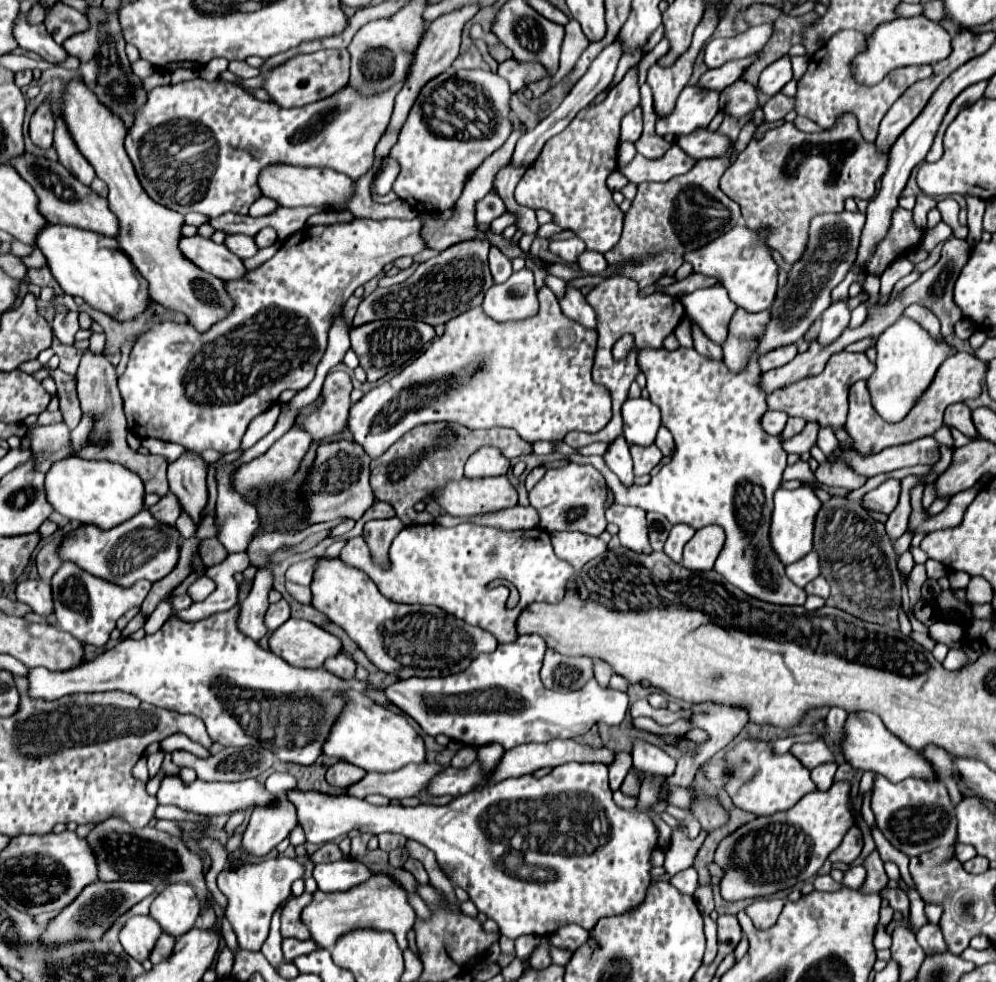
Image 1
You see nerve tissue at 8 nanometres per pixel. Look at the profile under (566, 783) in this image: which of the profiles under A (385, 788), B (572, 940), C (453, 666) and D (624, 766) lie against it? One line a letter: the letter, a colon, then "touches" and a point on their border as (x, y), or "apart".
A: touches (356, 797)
B: touches (570, 924)
C: apart
D: touches (608, 779)

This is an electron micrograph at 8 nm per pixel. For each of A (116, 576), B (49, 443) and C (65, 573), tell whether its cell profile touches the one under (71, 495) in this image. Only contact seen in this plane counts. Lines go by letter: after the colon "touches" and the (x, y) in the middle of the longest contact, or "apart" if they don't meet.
A: touches (115, 525)
B: touches (54, 463)
C: apart

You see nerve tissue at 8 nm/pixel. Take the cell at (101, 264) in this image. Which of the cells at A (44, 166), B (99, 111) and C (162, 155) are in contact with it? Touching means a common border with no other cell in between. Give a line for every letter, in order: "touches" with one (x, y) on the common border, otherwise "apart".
A: touches (84, 229)
B: touches (136, 269)
C: apart

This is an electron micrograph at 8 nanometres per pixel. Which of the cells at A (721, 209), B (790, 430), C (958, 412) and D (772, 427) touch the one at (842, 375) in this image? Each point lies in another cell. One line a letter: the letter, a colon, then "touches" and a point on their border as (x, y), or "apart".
A: apart
B: touches (798, 417)
C: apart
D: touches (778, 410)

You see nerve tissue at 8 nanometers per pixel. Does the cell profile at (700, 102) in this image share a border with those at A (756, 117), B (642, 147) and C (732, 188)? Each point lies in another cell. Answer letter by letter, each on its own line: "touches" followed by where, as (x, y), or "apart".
A: touches (717, 102)
B: touches (656, 130)
C: apart

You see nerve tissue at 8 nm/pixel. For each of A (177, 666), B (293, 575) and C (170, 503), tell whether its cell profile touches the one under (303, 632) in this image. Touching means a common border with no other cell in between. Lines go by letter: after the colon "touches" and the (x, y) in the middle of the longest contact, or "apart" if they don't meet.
A: touches (290, 663)
B: apart
C: apart

